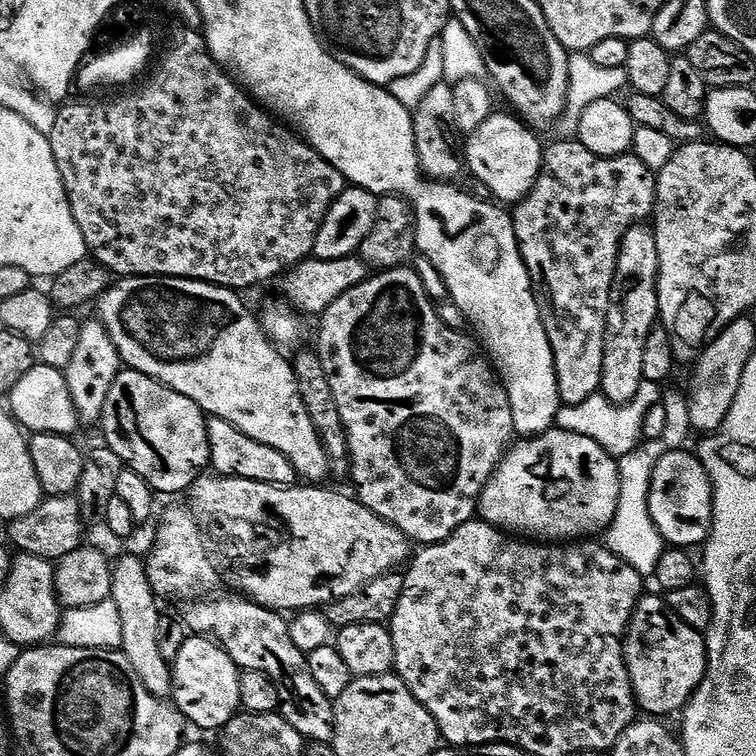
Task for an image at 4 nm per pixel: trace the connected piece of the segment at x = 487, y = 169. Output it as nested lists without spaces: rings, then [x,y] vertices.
[[[493,111],[486,115],[482,124],[467,137],[466,168],[497,196],[497,201],[505,200],[500,202],[515,206],[528,197],[536,184],[540,168],[544,164],[544,148],[539,138],[532,133],[535,131],[519,115],[511,115]]]

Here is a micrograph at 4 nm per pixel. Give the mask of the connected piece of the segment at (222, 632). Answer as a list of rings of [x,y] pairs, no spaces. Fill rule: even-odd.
[[[228,594],[224,604],[200,604],[200,608],[192,608],[192,612],[188,612],[187,627],[214,638],[230,654],[237,668],[266,674],[270,682],[274,682],[274,690],[278,690],[278,714],[298,730],[301,738],[317,744],[331,741],[333,701],[308,672],[305,653],[290,642],[288,620],[281,613],[263,608],[250,599]]]

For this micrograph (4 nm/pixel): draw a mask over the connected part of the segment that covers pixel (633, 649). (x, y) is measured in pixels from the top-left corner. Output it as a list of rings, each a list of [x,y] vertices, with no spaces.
[[[644,594],[637,600],[622,636],[622,651],[639,711],[652,718],[679,713],[702,682],[708,665],[701,629],[682,622],[663,595]]]

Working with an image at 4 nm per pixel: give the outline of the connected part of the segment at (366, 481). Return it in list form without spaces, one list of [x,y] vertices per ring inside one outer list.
[[[401,266],[377,271],[337,298],[319,317],[318,355],[326,370],[326,378],[330,378],[330,390],[334,390],[334,402],[344,423],[344,431],[348,434],[348,456],[350,461],[352,460],[352,480],[356,483],[357,492],[355,495],[360,503],[394,525],[403,536],[408,537],[409,541],[416,543],[417,540],[417,545],[427,546],[442,542],[457,526],[464,523],[466,516],[460,511],[471,500],[473,503],[483,492],[484,485],[488,483],[492,473],[504,459],[513,443],[512,436],[515,437],[517,431],[514,426],[514,414],[510,410],[510,398],[491,363],[486,359],[485,353],[481,351],[477,341],[471,335],[463,336],[462,333],[455,332],[454,329],[444,325],[443,318],[436,313],[435,306],[428,301],[428,292],[424,289],[419,274],[411,272],[410,269],[411,267]]]

